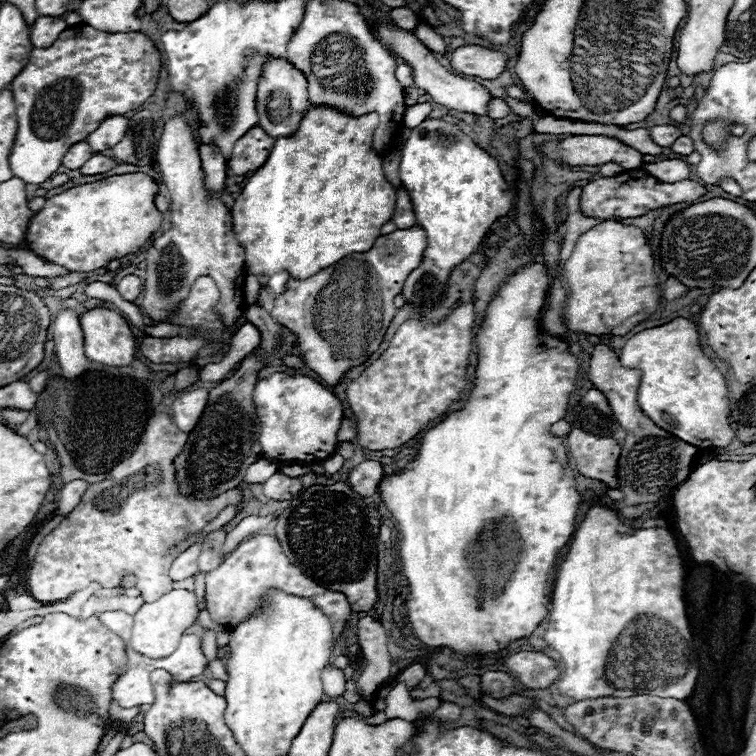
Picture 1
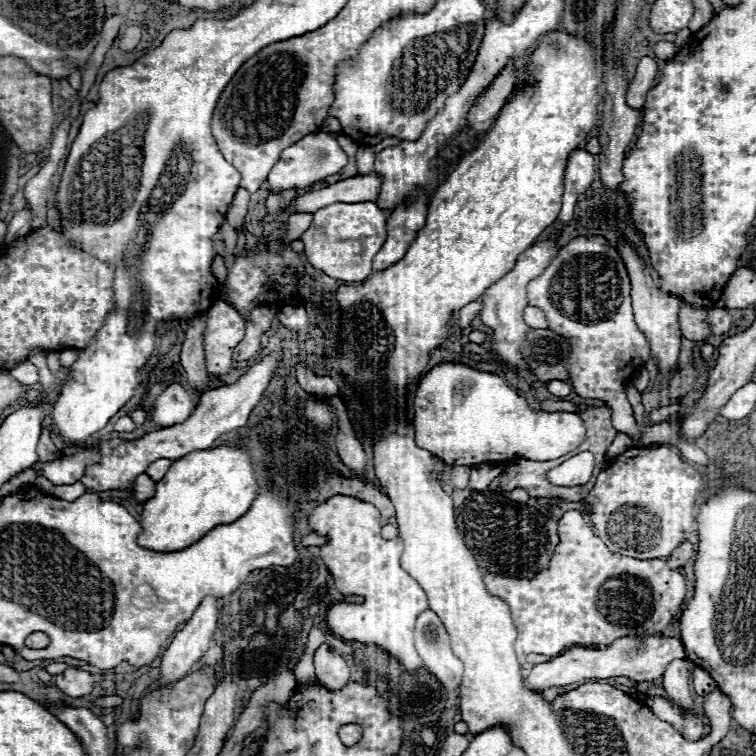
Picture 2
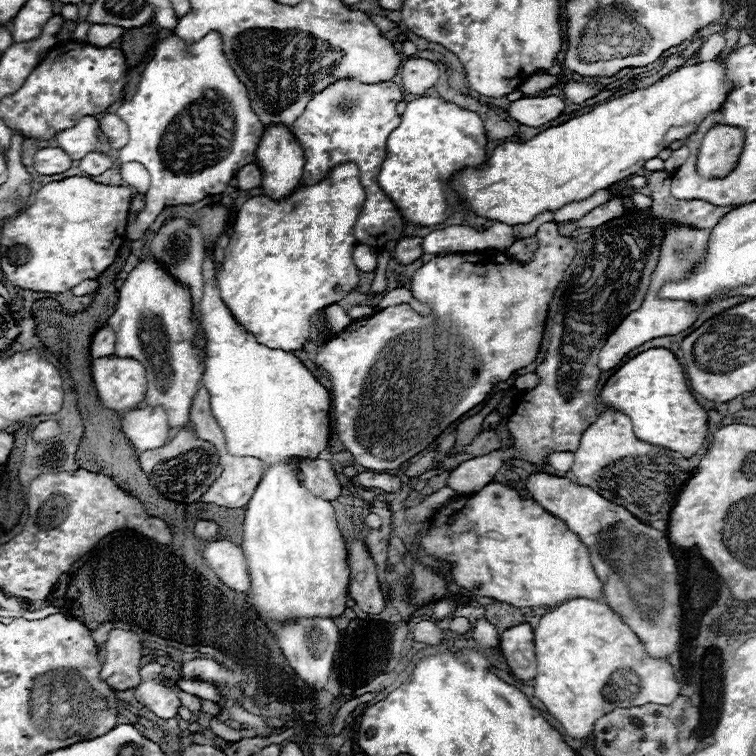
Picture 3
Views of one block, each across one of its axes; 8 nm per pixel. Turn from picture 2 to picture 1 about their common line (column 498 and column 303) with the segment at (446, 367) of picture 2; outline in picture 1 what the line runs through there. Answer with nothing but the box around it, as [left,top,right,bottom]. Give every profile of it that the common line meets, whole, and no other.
[254,374,344,462]

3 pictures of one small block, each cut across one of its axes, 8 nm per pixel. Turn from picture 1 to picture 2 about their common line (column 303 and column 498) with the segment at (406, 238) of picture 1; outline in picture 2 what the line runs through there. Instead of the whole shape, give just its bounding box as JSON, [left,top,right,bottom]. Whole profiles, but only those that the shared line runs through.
[480,238,558,368]

